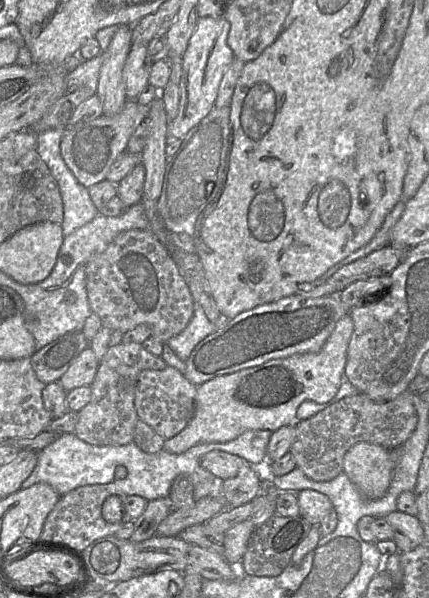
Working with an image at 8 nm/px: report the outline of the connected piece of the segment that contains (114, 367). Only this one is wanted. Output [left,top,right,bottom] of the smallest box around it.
[75,343,166,446]

